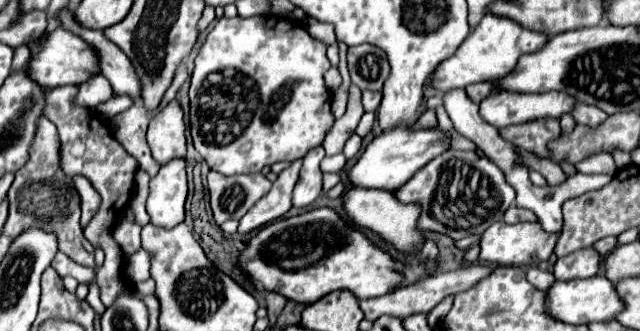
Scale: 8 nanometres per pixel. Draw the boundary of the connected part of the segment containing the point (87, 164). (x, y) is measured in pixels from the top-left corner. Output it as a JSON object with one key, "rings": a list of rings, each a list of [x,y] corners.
{"rings":[[[64,85],[56,89],[44,89],[44,97],[48,105],[44,107],[44,115],[58,127],[58,139],[60,139],[60,167],[64,173],[70,175],[84,175],[90,179],[94,189],[100,193],[102,203],[84,229],[86,239],[92,245],[98,245],[104,249],[106,259],[102,267],[96,271],[96,283],[100,287],[100,299],[108,307],[114,303],[116,295],[124,289],[130,287],[130,281],[124,275],[124,261],[122,261],[122,251],[120,245],[114,243],[112,239],[112,229],[116,225],[116,219],[120,213],[126,209],[128,201],[132,199],[134,191],[134,173],[138,169],[138,161],[114,139],[110,127],[94,113],[90,113],[84,107],[74,105],[76,97],[76,85]]]}

